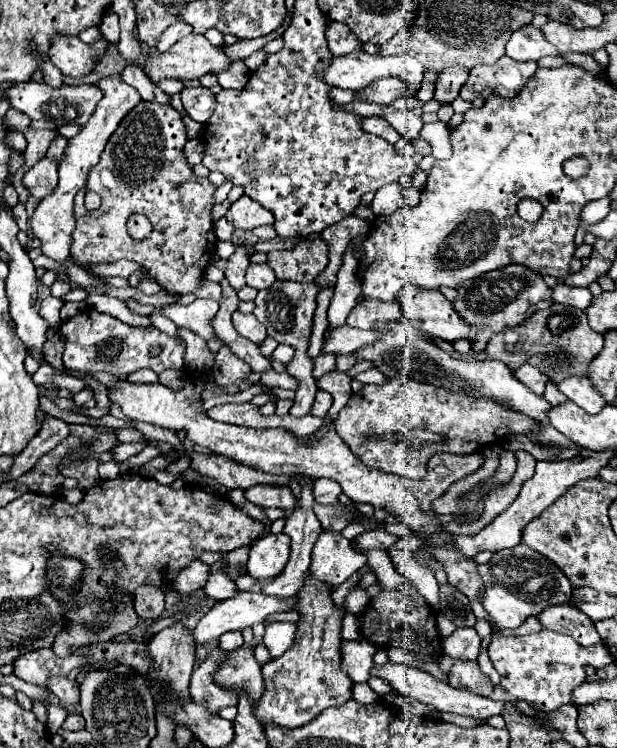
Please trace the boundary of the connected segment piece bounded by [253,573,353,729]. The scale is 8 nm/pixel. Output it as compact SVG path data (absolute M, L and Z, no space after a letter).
M307 573L305 587L299 591L299 609L297 611L301 613L301 619L299 619L297 643L289 651L285 651L281 657L277 657L277 659L273 659L261 667L265 691L263 691L263 697L259 699L259 703L255 705L255 711L253 711L255 719L261 725L273 723L273 725L279 725L285 729L295 729L295 727L301 727L301 725L309 723L311 719L315 719L315 715L319 715L323 709L333 707L333 705L343 705L347 701L347 697L351 697L353 683L347 677L347 673L341 671L341 667L339 667L339 661L341 661L341 651L339 651L341 635L339 635L339 631L341 631L343 611L333 607L329 589L331 587L311 579Z

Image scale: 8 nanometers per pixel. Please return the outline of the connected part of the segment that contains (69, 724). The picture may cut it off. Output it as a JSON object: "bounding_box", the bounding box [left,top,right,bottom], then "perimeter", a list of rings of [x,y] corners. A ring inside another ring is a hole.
{"bounding_box":[63,713,85,731],"perimeter":[[[69,713],[67,719],[65,719],[65,723],[63,723],[63,729],[67,729],[67,731],[85,729],[85,719],[83,719],[83,715],[79,715],[79,713]]]}

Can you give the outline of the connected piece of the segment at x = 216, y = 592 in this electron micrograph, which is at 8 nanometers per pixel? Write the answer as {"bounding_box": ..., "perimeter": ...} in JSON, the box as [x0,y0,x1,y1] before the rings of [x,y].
{"bounding_box":[205,565,237,601],"perimeter":[[[213,565],[211,567],[211,575],[207,579],[207,585],[205,585],[205,591],[207,591],[207,595],[211,599],[221,601],[221,599],[235,597],[237,595],[237,585],[221,571],[219,565]]]}

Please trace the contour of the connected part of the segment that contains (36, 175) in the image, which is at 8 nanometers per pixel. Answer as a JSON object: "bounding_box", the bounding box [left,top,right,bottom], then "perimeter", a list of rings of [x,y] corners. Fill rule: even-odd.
{"bounding_box":[23,157,57,201],"perimeter":[[[43,157],[23,175],[23,185],[29,191],[29,195],[39,201],[51,195],[57,185],[57,163]]]}

